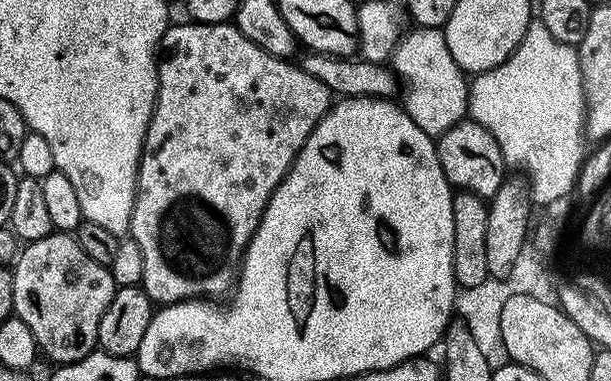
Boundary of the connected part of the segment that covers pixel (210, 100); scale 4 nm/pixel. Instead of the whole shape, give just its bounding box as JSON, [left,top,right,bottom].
[129,20,332,304]

